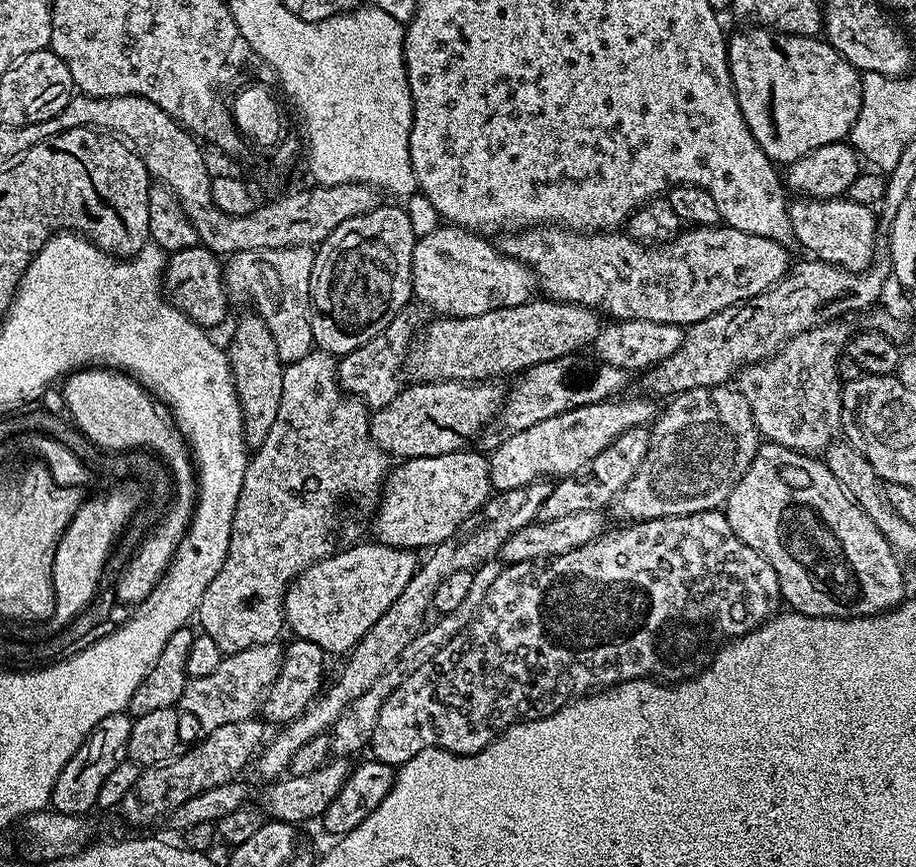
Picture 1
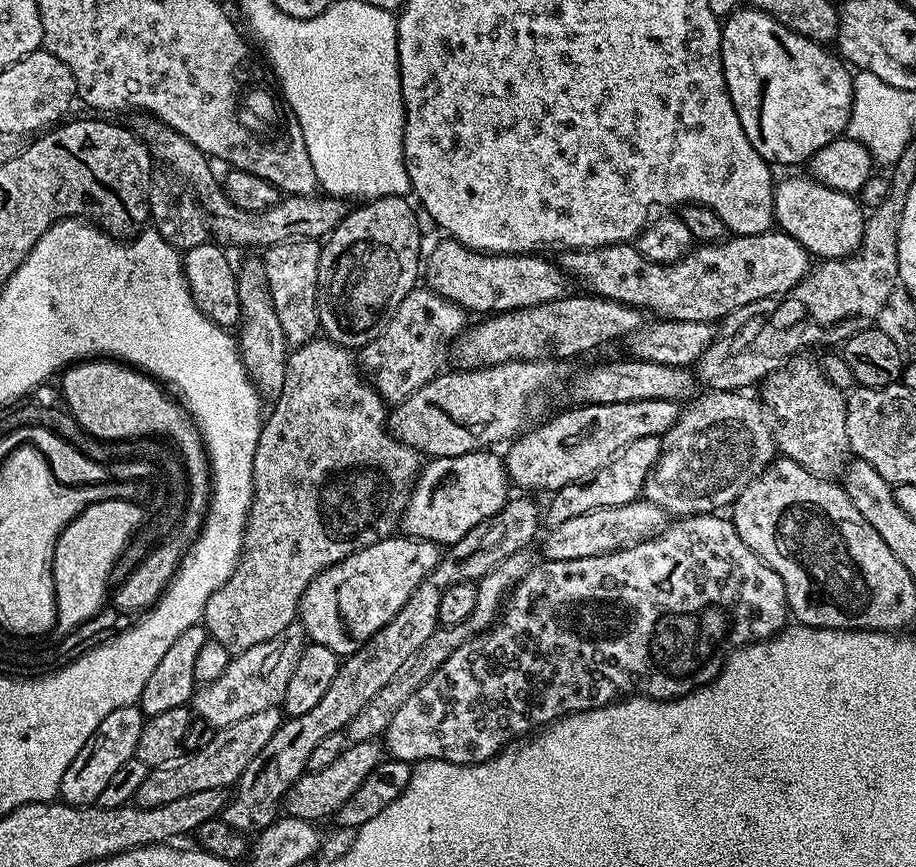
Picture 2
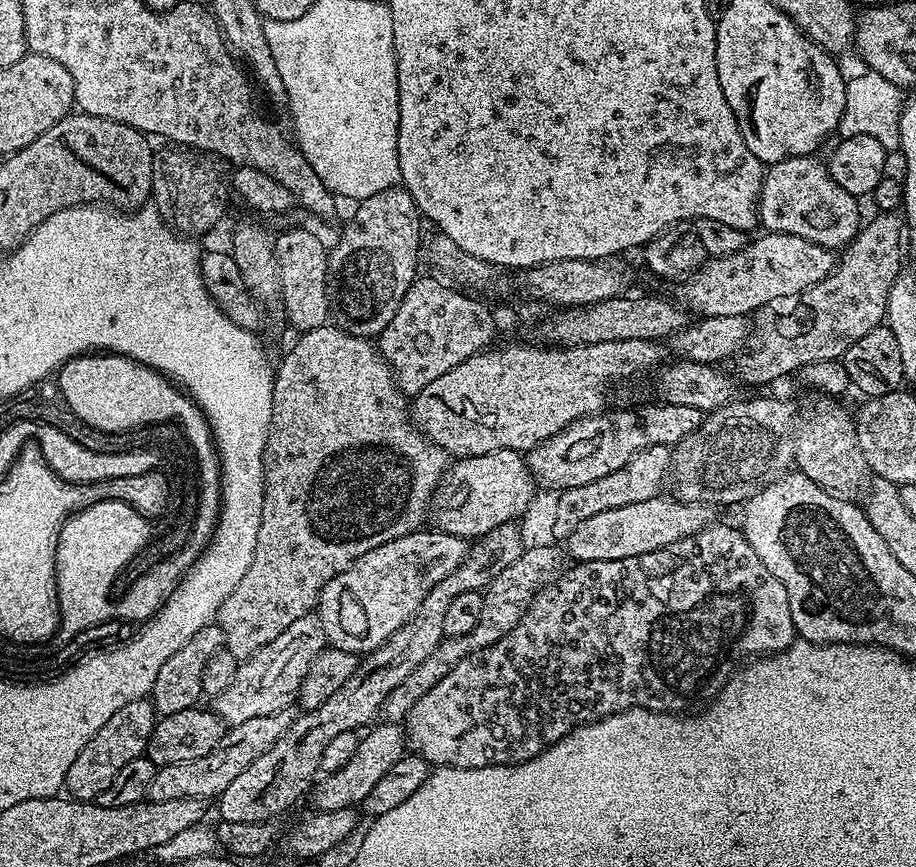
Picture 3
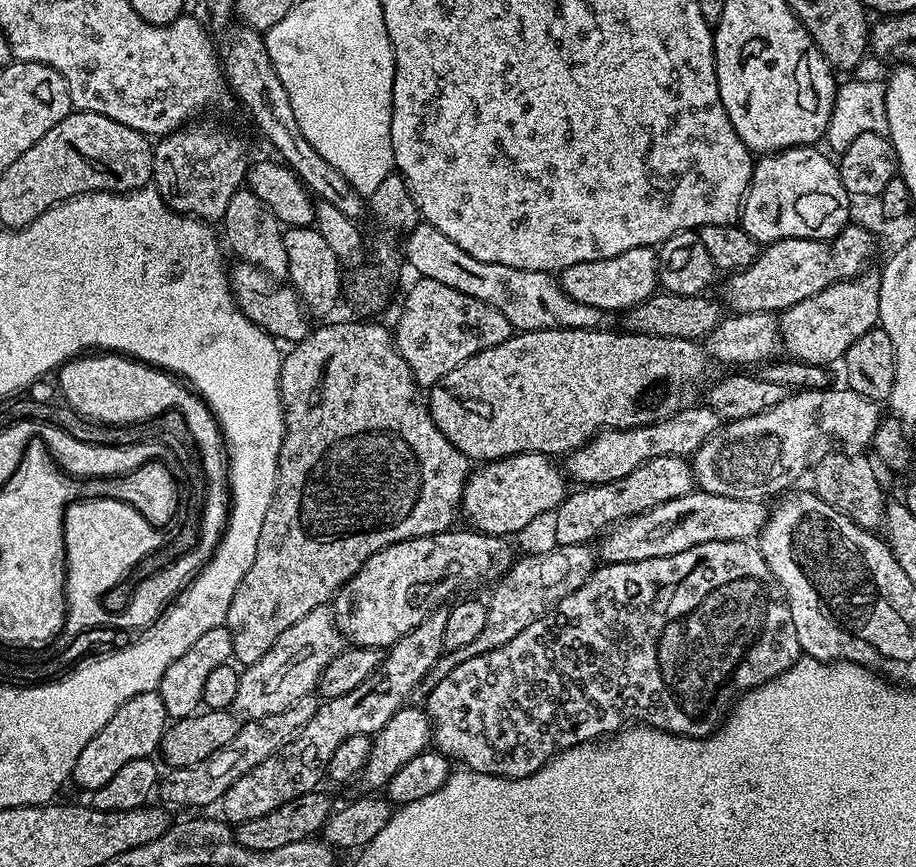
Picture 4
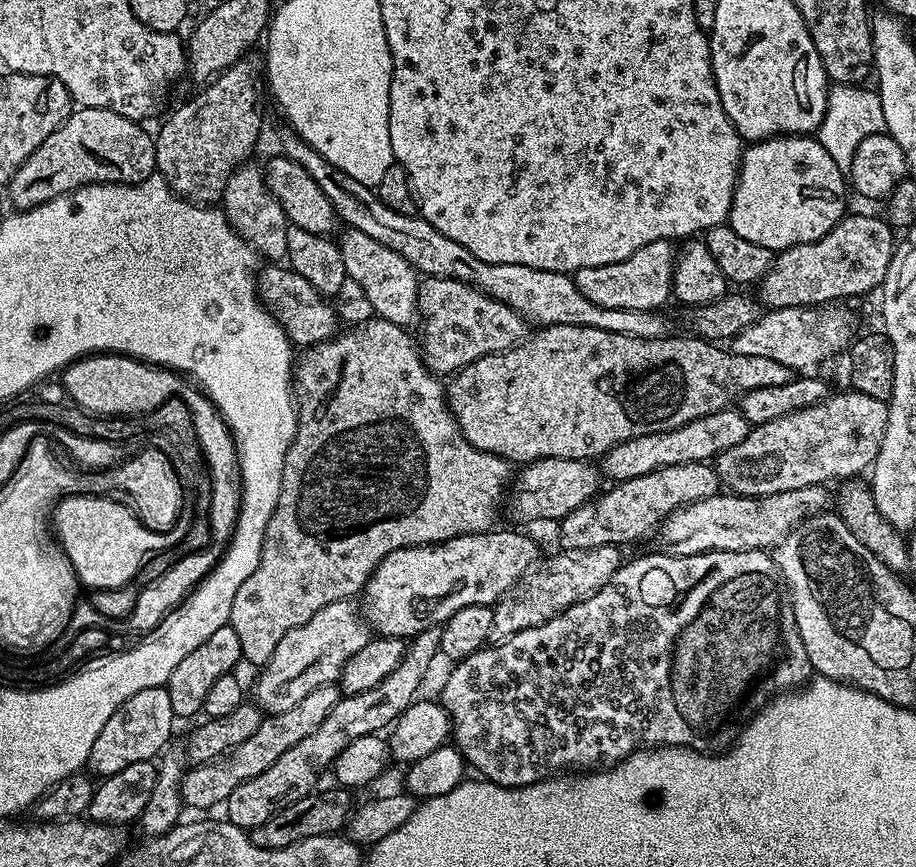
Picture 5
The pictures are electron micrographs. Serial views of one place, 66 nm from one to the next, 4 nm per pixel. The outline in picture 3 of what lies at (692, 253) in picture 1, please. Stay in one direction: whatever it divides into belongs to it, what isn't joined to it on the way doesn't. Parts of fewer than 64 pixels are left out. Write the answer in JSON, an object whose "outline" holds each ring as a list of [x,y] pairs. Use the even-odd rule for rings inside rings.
{"outline":[[[785,232],[763,233],[761,240],[754,239],[744,248],[729,256],[705,259],[704,265],[687,277],[679,299],[689,313],[697,317],[743,316],[755,314],[762,306],[774,302],[774,298],[786,298],[798,294],[826,278],[834,271],[834,252],[806,238],[798,238]]]}

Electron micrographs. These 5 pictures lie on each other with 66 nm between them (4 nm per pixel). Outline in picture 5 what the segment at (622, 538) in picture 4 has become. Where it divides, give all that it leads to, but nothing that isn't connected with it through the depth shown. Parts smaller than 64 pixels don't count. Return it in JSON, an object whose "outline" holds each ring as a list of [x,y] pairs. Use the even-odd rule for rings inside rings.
{"outline":[[[815,484],[769,496],[707,496],[671,512],[655,533],[655,547],[667,556],[693,556],[703,552],[754,552],[772,550],[809,516],[823,513],[828,504],[827,487]]]}

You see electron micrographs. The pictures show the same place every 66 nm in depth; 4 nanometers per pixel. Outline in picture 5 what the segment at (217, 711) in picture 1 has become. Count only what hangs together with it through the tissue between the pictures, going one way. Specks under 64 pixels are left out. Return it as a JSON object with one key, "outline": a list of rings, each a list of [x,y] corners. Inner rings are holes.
{"outline":[[[349,598],[322,607],[302,626],[286,632],[274,648],[274,654],[259,671],[261,674],[254,686],[253,697],[257,707],[269,715],[296,708],[311,690],[335,683],[346,662],[370,639],[371,627],[357,601]]]}

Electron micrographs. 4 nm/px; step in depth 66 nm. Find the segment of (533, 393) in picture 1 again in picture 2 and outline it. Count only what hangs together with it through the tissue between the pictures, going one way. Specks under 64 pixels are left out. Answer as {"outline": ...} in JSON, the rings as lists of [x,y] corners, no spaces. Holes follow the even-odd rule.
{"outline":[[[635,358],[618,360],[614,364],[596,364],[593,368],[584,368],[572,380],[573,401],[580,404],[613,404],[614,402],[642,402],[650,398],[659,400],[674,400],[677,402],[688,402],[697,395],[698,381],[695,371],[678,366],[666,366],[658,362],[646,362]]]}

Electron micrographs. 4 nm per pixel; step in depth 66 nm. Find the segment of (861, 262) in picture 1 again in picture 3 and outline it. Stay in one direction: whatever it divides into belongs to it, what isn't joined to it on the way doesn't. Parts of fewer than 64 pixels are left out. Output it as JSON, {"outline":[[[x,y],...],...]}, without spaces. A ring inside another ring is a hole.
{"outline":[[[795,156],[771,165],[765,171],[764,184],[760,187],[758,220],[761,225],[765,224],[763,227],[769,232],[794,234],[823,248],[840,250],[851,244],[862,227],[860,208],[856,204],[859,204],[857,197],[846,194],[846,190],[842,190],[842,186],[838,186],[838,182],[832,180],[827,167],[821,161],[819,164],[812,156]]]}

